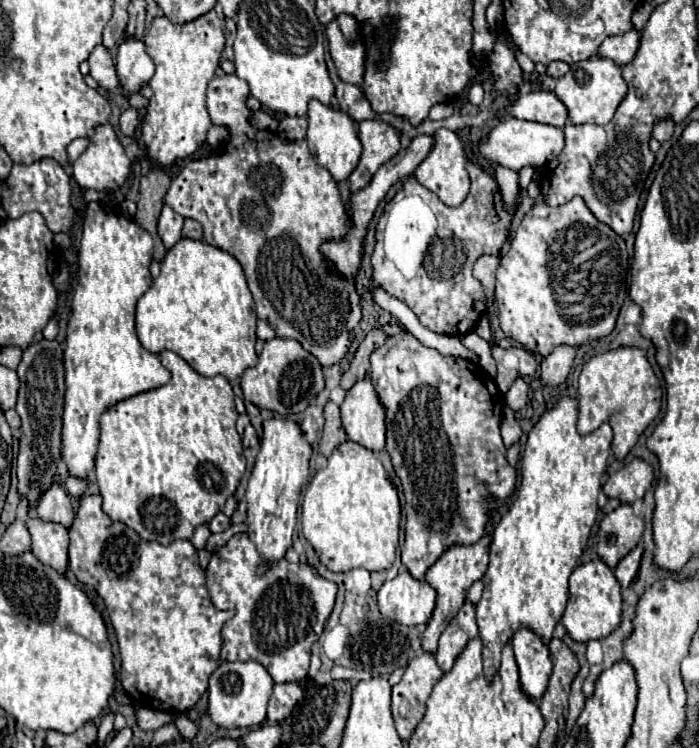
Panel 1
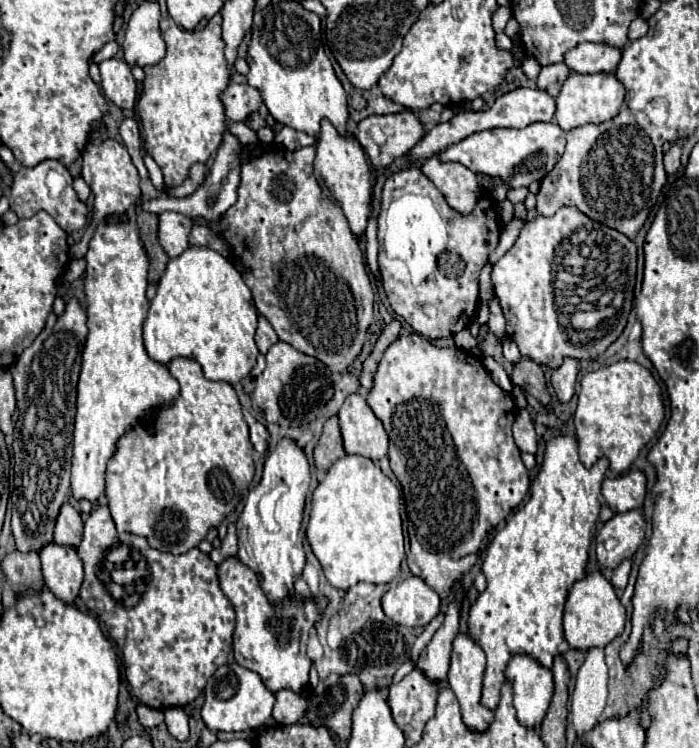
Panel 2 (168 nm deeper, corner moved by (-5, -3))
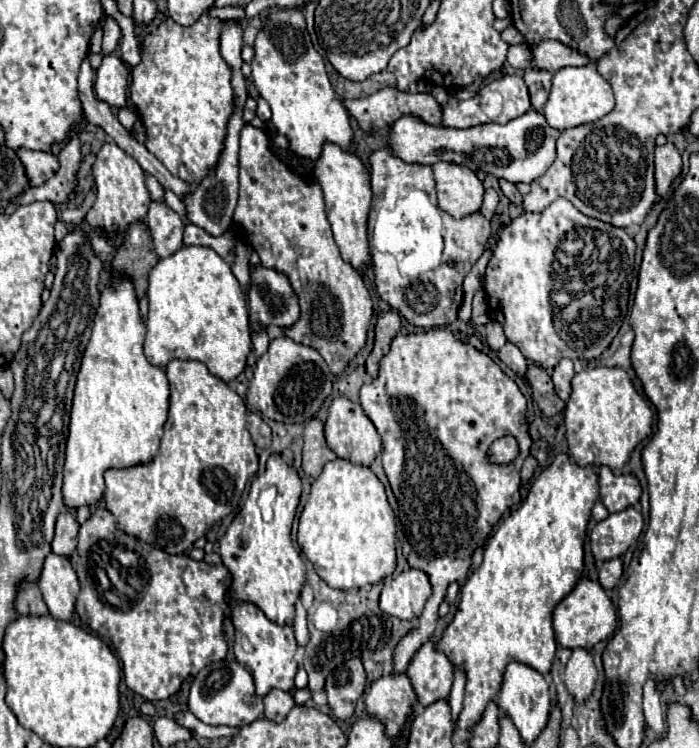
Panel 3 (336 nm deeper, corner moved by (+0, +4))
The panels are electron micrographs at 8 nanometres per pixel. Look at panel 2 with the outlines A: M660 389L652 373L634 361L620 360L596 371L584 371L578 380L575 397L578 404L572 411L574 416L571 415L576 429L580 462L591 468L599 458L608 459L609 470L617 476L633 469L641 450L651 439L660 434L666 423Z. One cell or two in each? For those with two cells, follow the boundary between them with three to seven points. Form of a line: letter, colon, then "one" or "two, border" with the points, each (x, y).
A: one

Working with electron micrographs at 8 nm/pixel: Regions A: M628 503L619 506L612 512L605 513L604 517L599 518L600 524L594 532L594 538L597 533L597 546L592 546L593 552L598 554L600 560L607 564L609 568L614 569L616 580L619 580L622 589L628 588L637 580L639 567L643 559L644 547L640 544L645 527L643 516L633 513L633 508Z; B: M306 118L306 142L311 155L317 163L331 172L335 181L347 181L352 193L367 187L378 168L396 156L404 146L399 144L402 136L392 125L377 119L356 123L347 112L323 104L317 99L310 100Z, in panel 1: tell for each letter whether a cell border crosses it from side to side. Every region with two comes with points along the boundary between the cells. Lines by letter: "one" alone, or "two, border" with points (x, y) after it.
A: two, border (639, 544), (632, 548), (618, 562), (615, 568)
B: two, border (358, 123), (357, 135), (361, 145), (361, 152), (356, 166), (346, 180)

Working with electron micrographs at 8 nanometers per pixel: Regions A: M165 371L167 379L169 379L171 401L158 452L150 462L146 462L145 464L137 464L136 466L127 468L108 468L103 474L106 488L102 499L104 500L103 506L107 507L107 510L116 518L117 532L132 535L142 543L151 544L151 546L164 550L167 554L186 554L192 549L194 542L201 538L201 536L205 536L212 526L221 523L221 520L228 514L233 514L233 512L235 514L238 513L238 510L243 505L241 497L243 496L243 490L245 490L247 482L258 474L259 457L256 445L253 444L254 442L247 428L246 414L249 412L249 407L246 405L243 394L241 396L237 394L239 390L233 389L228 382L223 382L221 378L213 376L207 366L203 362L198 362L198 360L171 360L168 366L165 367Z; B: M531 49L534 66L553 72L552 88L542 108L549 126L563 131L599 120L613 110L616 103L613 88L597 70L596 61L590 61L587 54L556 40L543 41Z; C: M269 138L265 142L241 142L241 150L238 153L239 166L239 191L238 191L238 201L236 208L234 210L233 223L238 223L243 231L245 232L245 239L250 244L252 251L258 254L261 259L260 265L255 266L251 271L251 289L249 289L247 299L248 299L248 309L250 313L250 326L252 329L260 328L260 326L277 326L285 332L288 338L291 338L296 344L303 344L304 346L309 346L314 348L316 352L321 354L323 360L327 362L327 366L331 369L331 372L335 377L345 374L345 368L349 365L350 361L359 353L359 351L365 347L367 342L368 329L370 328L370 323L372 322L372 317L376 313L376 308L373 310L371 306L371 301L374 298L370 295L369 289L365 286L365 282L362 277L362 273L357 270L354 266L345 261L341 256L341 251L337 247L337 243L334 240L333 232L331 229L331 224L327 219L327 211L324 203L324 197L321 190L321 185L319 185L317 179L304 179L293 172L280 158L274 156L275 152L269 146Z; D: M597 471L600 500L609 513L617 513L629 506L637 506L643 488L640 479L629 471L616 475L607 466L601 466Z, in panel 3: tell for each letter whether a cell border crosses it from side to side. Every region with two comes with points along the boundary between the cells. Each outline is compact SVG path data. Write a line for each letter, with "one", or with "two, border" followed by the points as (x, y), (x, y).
A: one
B: two, border (590, 63), (580, 66), (561, 67), (553, 72)
C: two, border (259, 265), (282, 273), (290, 284), (298, 304), (299, 315), (293, 323), (282, 329)
D: one

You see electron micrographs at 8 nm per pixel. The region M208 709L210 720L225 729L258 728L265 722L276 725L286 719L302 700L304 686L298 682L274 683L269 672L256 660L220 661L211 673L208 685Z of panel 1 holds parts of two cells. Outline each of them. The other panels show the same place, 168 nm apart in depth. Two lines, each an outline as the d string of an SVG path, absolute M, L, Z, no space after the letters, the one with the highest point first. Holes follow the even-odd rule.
M256 660L220 661L218 668L209 677L207 714L211 721L225 729L258 728L266 722L273 686L274 680L269 672Z
M298 682L274 683L268 701L266 722L276 725L286 719L302 700L304 686Z

